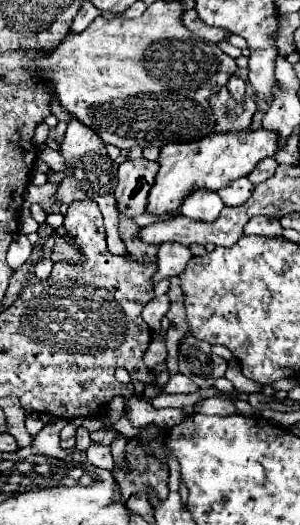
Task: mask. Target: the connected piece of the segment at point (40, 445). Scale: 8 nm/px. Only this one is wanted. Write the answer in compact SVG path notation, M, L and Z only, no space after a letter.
M59 420L55 424L47 424L43 426L43 430L33 437L33 442L31 446L20 448L17 451L17 455L20 458L27 457L29 455L41 454L46 456L53 456L53 458L65 458L69 454L76 451L76 448L73 447L71 450L63 450L59 446L59 432L65 428L67 420Z

